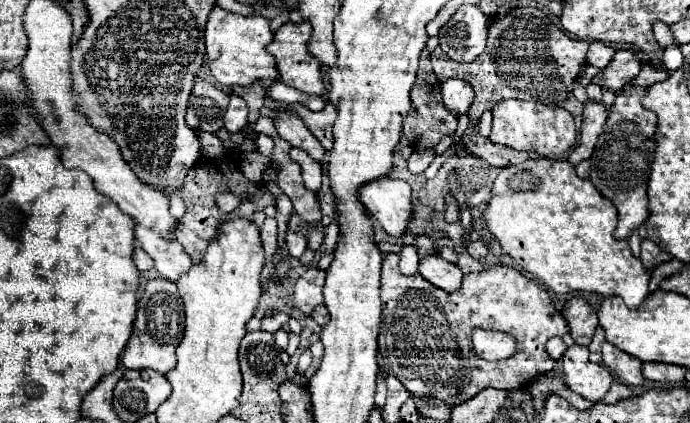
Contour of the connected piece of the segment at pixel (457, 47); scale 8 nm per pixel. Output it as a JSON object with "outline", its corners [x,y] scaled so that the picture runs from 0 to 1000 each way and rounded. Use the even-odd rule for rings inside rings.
{"outline":[[[668,14],[636,71],[639,118],[659,147],[686,147],[706,99],[706,43],[694,14]]]}

